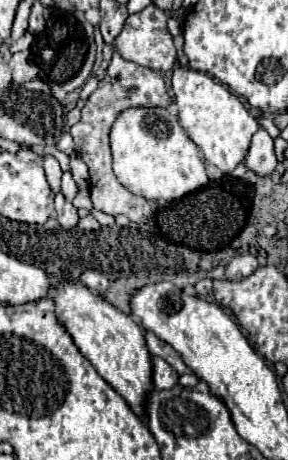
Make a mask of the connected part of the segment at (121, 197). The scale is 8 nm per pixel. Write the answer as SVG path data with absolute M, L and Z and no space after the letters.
M116 50L112 52L112 60L108 64L106 76L100 80L100 86L94 94L90 94L86 106L82 108L82 120L78 124L74 124L70 128L70 134L76 142L76 152L78 156L86 162L88 170L90 170L90 196L94 202L94 208L104 212L104 214L124 214L128 216L132 222L142 222L148 218L148 200L136 194L130 194L114 176L112 172L112 154L110 154L110 146L108 146L108 132L112 122L116 120L116 116L124 110L124 108L132 108L132 106L170 106L170 98L166 92L166 84L162 80L162 76L146 66L140 66L136 62L124 60Z

